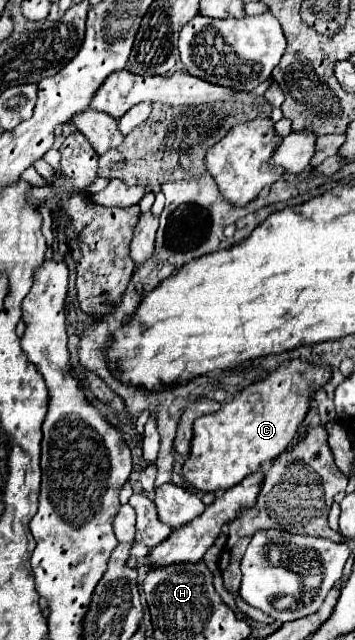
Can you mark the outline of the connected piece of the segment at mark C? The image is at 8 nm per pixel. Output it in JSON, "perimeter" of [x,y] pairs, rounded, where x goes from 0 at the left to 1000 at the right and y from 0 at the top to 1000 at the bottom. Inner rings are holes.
{"perimeter":[[[839,563],[800,566],[744,594],[670,613],[654,628],[625,631],[614,644],[552,653],[535,709],[513,725],[518,753],[563,769],[642,766],[766,722],[828,688],[839,666],[856,659],[873,638],[885,609],[924,591],[924,572],[885,572]],[[834,600],[856,600],[856,616]]]}

